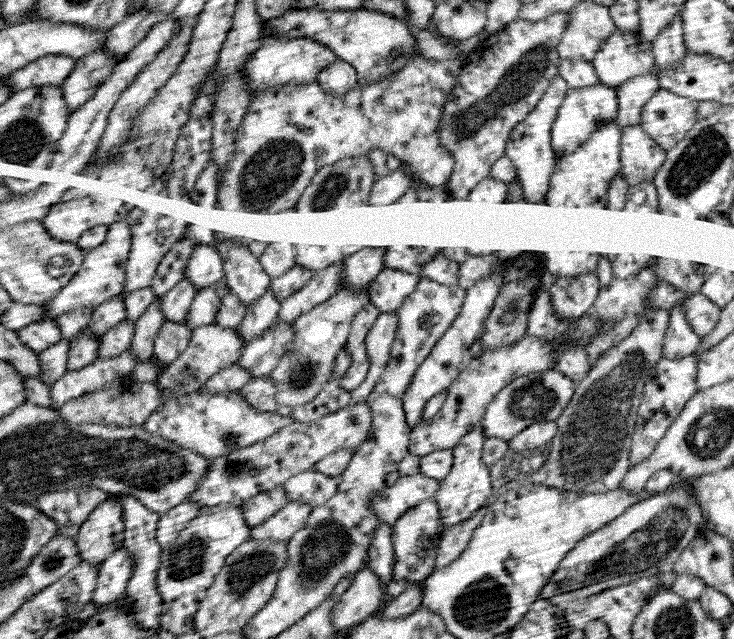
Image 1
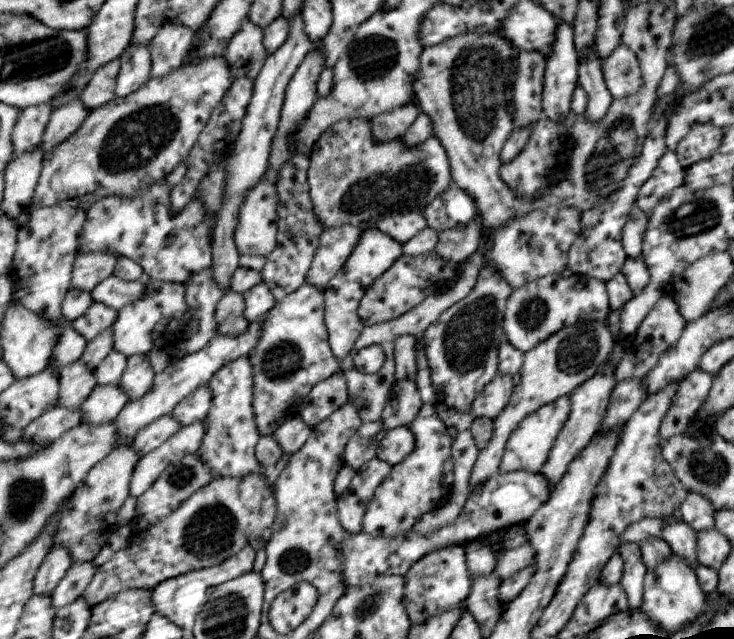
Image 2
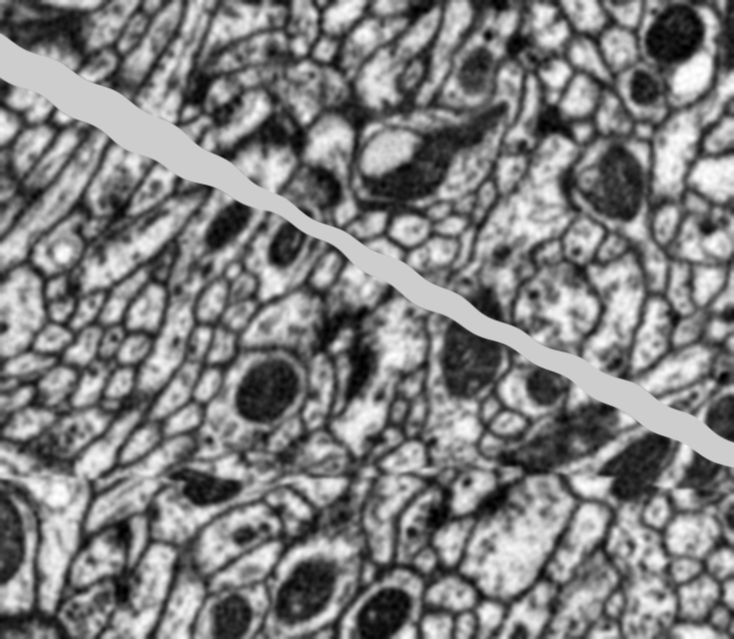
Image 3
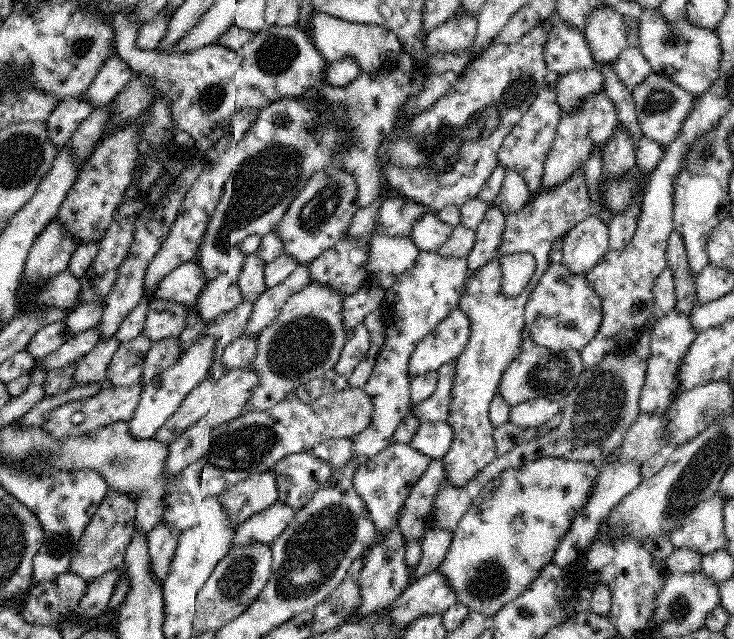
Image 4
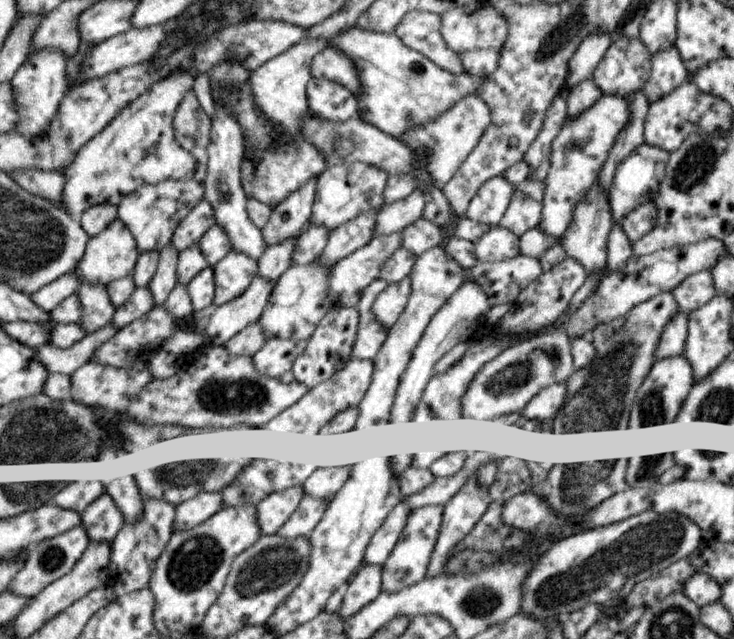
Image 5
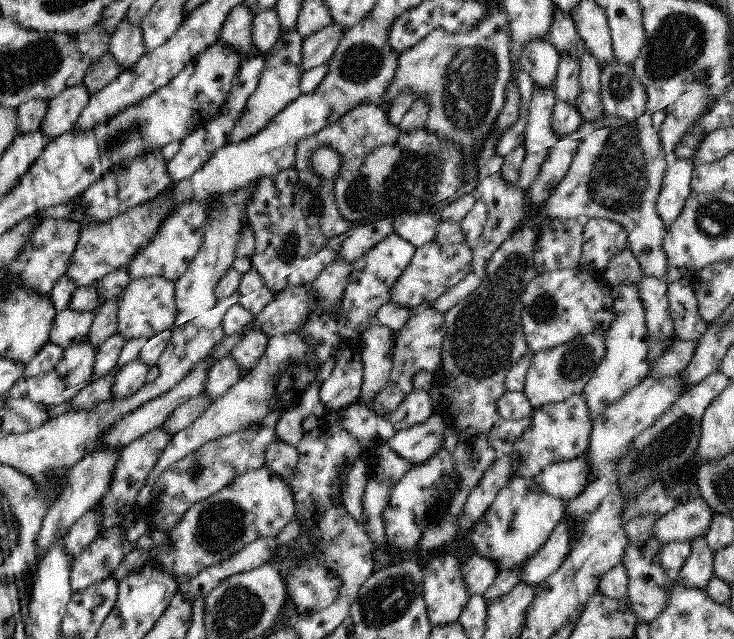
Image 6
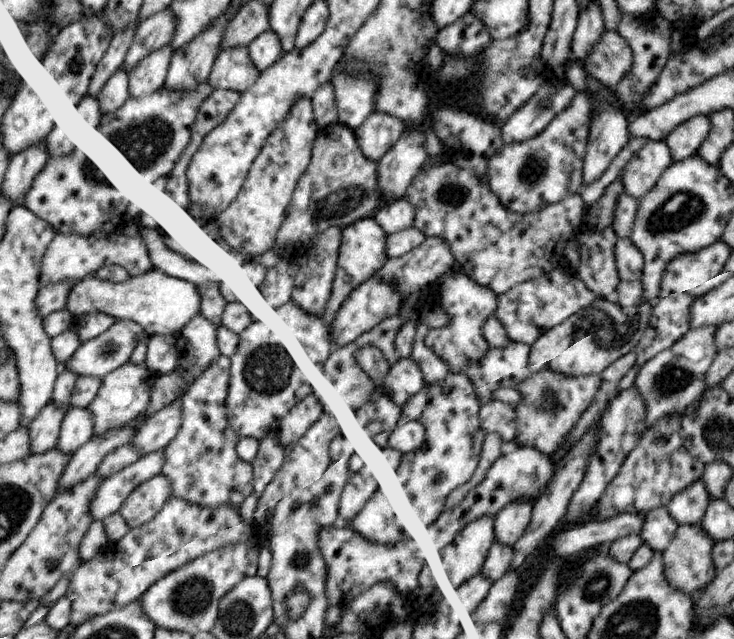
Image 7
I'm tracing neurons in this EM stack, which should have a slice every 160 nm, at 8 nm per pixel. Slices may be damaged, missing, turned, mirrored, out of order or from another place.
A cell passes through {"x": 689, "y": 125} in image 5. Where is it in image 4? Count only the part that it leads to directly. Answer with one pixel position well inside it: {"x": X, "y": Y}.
{"x": 662, "y": 106}

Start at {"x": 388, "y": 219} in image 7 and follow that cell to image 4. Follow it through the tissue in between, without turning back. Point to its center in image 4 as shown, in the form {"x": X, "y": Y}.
{"x": 430, "y": 234}

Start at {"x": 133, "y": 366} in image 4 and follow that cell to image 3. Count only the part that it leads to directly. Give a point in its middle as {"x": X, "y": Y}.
{"x": 93, "y": 382}

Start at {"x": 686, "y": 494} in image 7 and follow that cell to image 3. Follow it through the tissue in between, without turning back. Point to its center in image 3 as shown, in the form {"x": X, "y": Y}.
{"x": 697, "y": 598}

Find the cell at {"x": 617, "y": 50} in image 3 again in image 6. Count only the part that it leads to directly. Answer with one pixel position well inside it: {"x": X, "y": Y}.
{"x": 591, "y": 21}

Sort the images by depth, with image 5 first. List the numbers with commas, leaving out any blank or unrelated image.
5, 1, 4, 3, 6, 2, 7

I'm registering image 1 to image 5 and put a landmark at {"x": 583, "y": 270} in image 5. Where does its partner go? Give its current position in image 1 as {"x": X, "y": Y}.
{"x": 582, "y": 299}

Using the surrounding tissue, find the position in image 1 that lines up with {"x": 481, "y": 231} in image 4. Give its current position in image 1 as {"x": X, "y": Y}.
{"x": 478, "y": 264}

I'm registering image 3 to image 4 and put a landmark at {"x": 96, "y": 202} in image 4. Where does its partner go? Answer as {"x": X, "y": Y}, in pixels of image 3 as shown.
{"x": 74, "y": 214}

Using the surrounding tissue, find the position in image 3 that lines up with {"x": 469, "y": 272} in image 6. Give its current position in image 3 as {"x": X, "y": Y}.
{"x": 453, "y": 267}

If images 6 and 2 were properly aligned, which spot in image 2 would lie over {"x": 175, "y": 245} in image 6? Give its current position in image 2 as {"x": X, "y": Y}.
{"x": 186, "y": 240}

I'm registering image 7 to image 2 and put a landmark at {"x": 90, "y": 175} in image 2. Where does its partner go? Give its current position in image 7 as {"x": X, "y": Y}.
{"x": 68, "y": 188}

